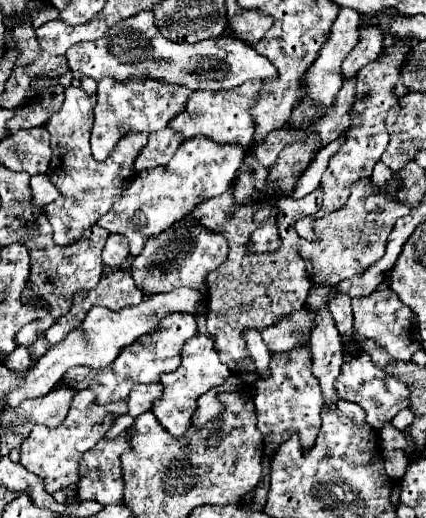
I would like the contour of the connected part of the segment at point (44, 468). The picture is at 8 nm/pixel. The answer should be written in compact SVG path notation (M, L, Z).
M79 391L71 403L67 419L59 427L33 427L33 431L21 445L21 465L43 479L47 493L61 489L75 491L79 483L79 461L83 459L83 453L93 449L97 441L103 439L119 413L123 413L121 405L99 407L93 403L93 393Z

